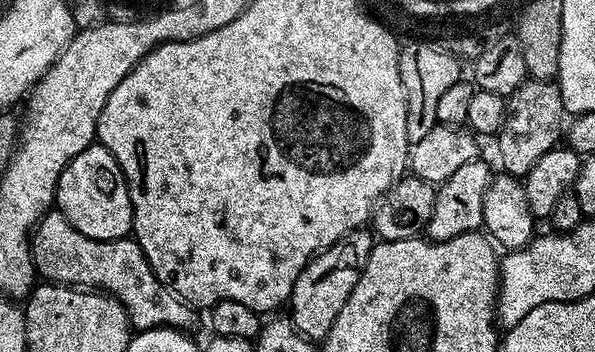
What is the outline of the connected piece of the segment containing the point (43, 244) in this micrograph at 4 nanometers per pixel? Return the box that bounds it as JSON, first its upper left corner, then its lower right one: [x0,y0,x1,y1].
[31,210,197,332]

